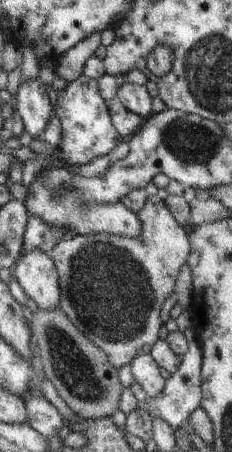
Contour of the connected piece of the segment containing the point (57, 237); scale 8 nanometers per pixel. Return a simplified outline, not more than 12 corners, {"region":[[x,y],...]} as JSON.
{"region":[[29,215],[23,234],[22,255],[54,245],[75,233],[50,226]]}

